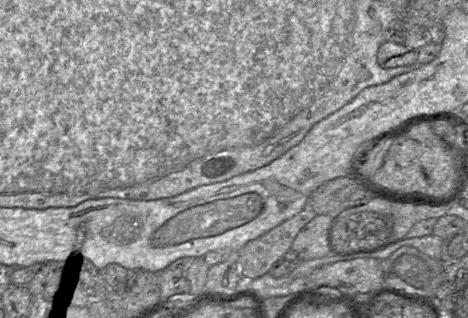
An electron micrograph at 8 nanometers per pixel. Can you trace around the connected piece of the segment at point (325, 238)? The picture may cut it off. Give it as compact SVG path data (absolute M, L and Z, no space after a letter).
M316 215L299 231L291 249L297 253L300 261L317 259L332 253L329 232L333 221L334 215Z

